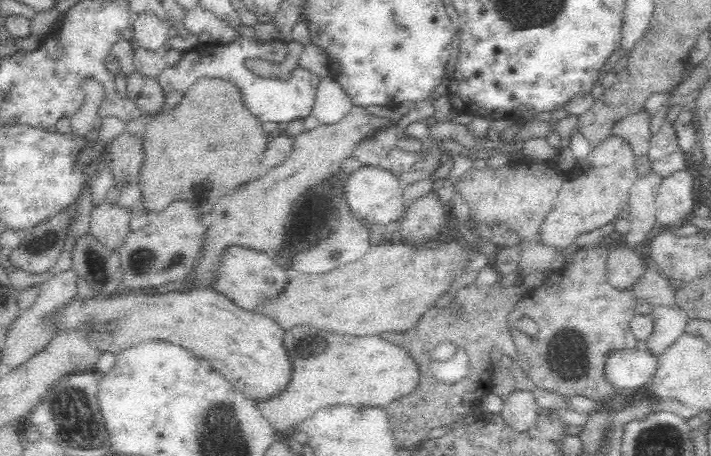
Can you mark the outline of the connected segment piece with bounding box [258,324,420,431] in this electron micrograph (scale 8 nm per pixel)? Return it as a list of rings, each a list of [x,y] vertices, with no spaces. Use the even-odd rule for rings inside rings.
[[[298,324],[285,332],[284,342],[296,366],[294,382],[289,384],[290,392],[258,404],[277,431],[296,426],[324,406],[380,406],[410,394],[420,384],[420,372],[412,350],[382,340],[380,336],[350,336],[320,330],[313,324]]]

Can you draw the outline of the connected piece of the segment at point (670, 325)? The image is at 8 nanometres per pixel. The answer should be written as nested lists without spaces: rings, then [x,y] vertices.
[[[677,302],[653,305],[654,330],[646,339],[647,346],[656,354],[662,354],[677,338],[685,333],[688,311]]]

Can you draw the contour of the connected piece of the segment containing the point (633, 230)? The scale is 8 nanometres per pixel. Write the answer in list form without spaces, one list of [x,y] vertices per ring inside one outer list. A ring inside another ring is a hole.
[[[652,170],[640,175],[632,187],[629,198],[629,230],[624,235],[626,244],[638,248],[647,244],[659,232],[655,223],[655,198],[664,176]]]

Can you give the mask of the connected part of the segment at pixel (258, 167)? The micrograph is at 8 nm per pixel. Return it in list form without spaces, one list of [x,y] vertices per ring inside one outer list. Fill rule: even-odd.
[[[217,77],[198,78],[174,108],[149,117],[146,128],[146,174],[141,174],[138,182],[144,202],[148,208],[158,212],[168,208],[172,200],[194,200],[198,210],[205,214],[212,212],[214,204],[234,186],[254,180],[265,172],[261,157],[265,154],[270,135],[262,129],[262,120],[245,103],[245,94],[234,80]]]

